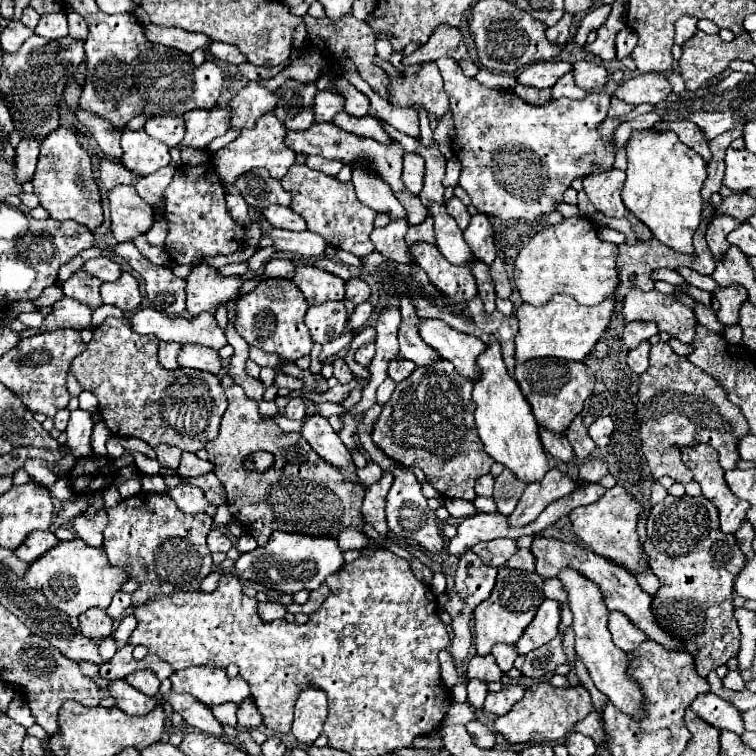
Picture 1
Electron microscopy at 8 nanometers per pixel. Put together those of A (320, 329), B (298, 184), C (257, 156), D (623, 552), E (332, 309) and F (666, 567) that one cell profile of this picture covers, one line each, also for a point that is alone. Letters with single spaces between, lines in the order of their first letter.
A E
B
C
D
F

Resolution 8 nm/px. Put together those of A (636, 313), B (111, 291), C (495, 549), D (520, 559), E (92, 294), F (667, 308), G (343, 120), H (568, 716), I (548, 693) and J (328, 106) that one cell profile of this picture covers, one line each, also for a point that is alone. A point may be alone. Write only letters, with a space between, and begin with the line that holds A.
A F
B
C
D
E
G
H I
J

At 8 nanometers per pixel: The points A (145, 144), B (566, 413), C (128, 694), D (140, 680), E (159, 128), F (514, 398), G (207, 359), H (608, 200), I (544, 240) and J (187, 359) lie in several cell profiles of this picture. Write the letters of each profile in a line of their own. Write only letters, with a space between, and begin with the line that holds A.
A
B
C
D
E
F
G J
H
I

